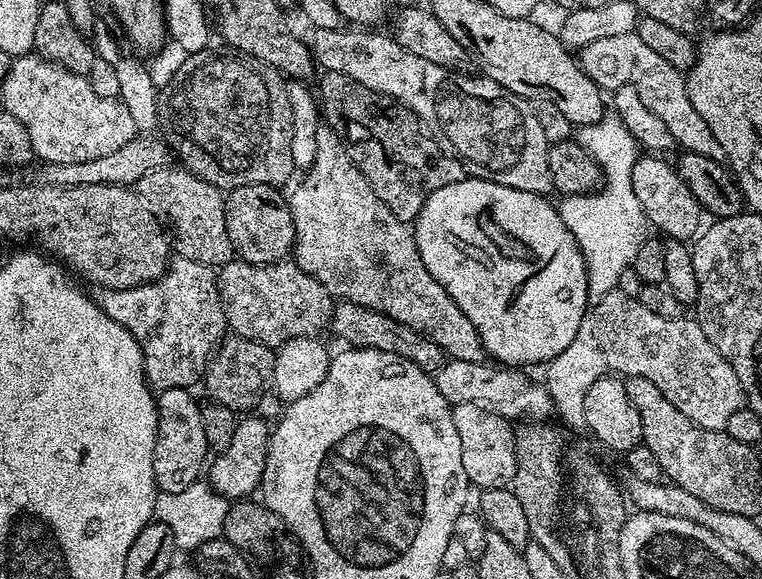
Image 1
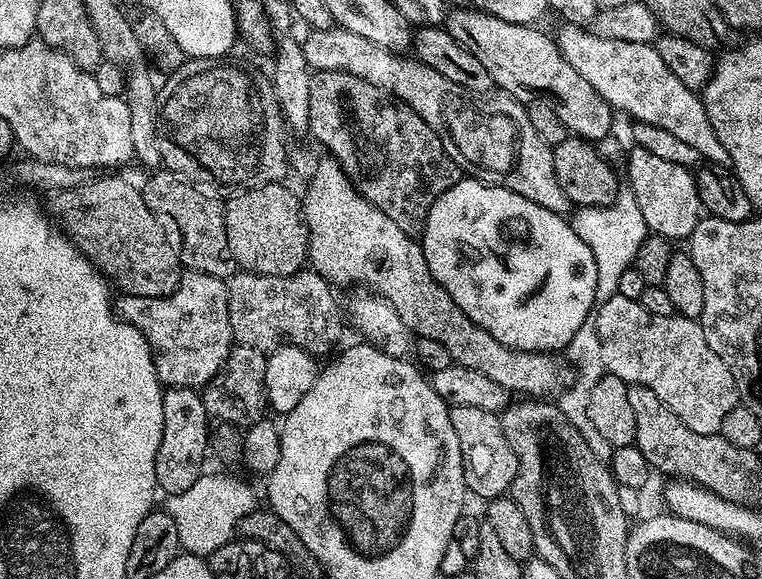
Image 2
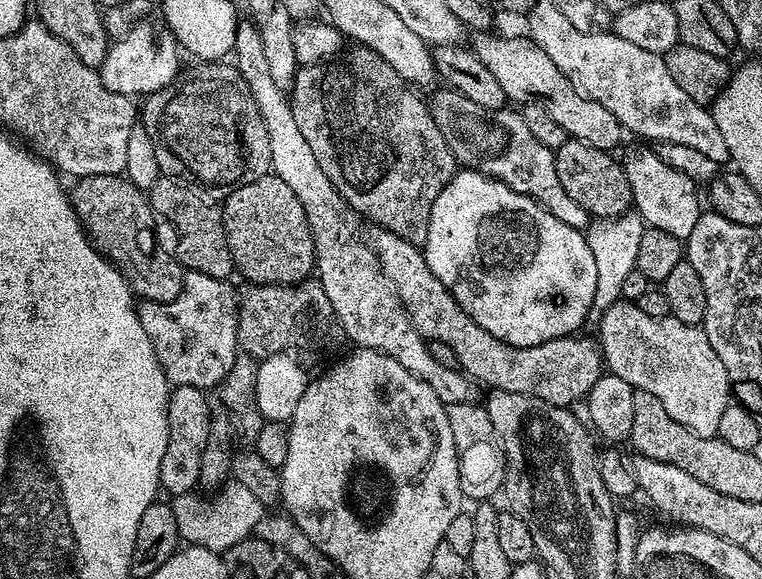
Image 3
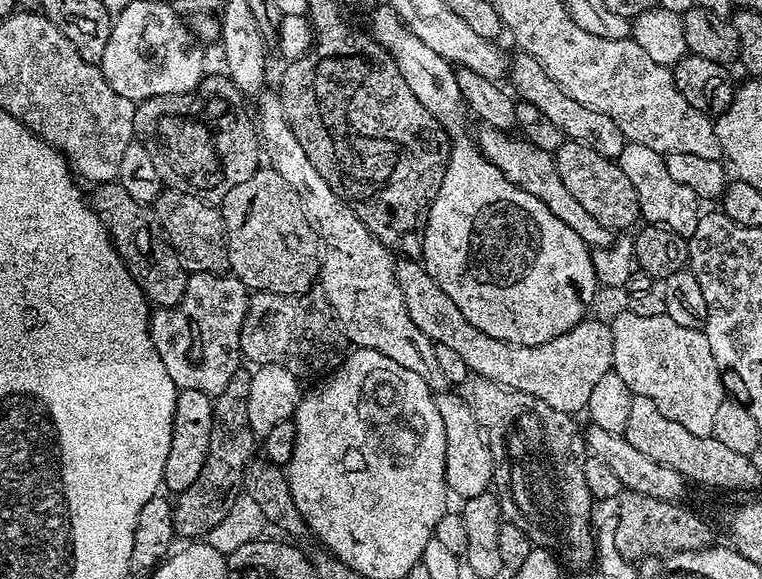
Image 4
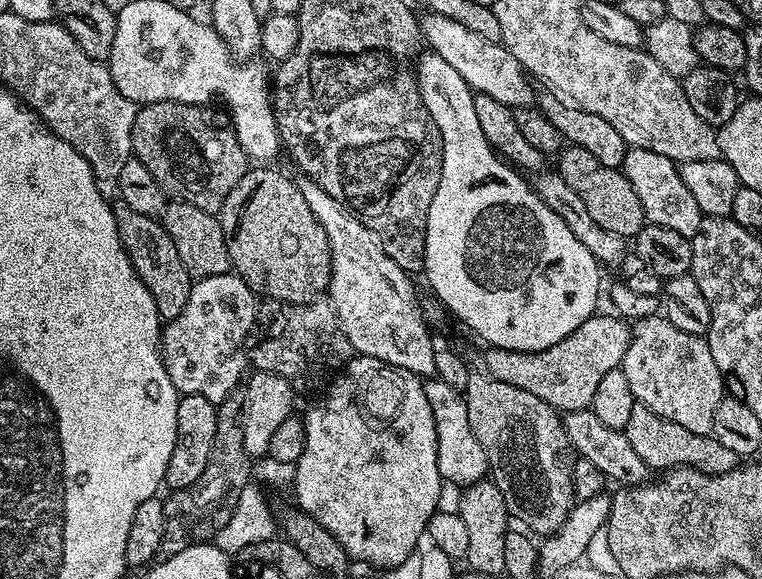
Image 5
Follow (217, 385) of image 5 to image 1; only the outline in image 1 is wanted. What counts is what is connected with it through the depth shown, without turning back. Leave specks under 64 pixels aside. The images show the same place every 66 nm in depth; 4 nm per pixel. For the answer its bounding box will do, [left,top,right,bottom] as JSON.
[95,256,226,393]

